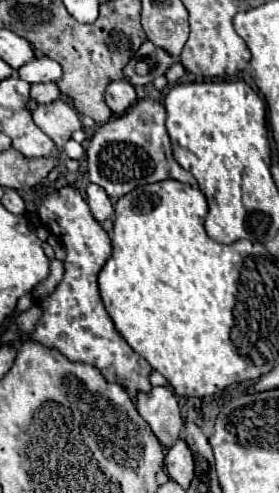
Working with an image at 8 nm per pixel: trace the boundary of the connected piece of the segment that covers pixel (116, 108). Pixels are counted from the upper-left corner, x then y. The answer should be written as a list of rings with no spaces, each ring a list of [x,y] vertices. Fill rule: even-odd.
[[[126,80],[110,82],[106,88],[106,104],[116,116],[122,116],[130,106],[136,104],[136,92],[132,84]]]

